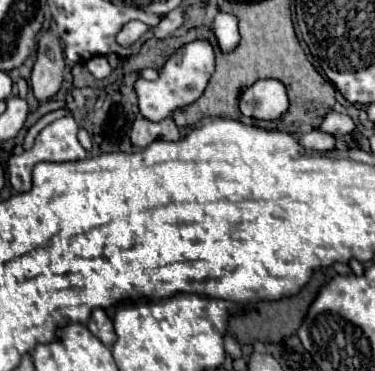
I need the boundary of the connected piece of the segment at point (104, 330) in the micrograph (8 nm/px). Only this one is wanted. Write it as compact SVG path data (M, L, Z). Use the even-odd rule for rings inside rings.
M97 308L93 314L91 314L91 320L87 322L87 328L105 344L105 346L113 346L115 340L117 340L117 334L113 330L113 322L109 320L109 316Z

